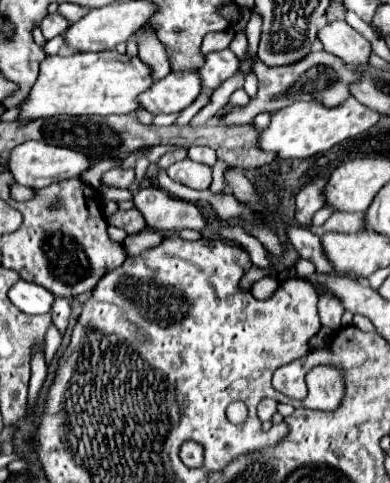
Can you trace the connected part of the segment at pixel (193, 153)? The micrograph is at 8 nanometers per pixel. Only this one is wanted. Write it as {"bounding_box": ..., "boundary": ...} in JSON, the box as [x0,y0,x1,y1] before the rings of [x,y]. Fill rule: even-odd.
{"bounding_box":[189,146,217,166],"boundary":[[[191,146],[189,148],[189,158],[199,162],[199,164],[207,164],[207,166],[213,166],[217,162],[217,156],[211,148],[207,146]]]}

